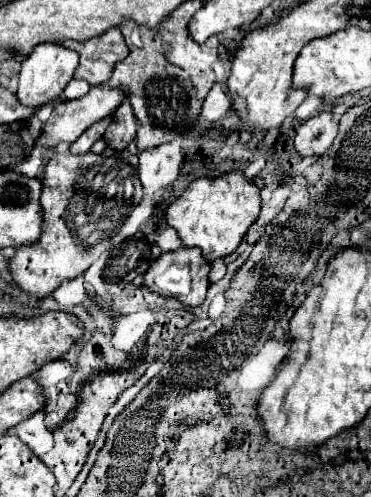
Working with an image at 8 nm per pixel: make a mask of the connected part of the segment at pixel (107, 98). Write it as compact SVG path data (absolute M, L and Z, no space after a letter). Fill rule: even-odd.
M99 85L99 87L91 87L91 91L85 97L79 97L79 99L73 99L73 101L69 101L69 99L61 101L53 109L49 121L43 125L43 133L35 141L35 145L37 147L57 147L59 143L73 143L73 141L77 141L79 135L83 135L93 123L109 117L121 105L123 99L125 99L125 93L121 89L109 89L109 87Z

